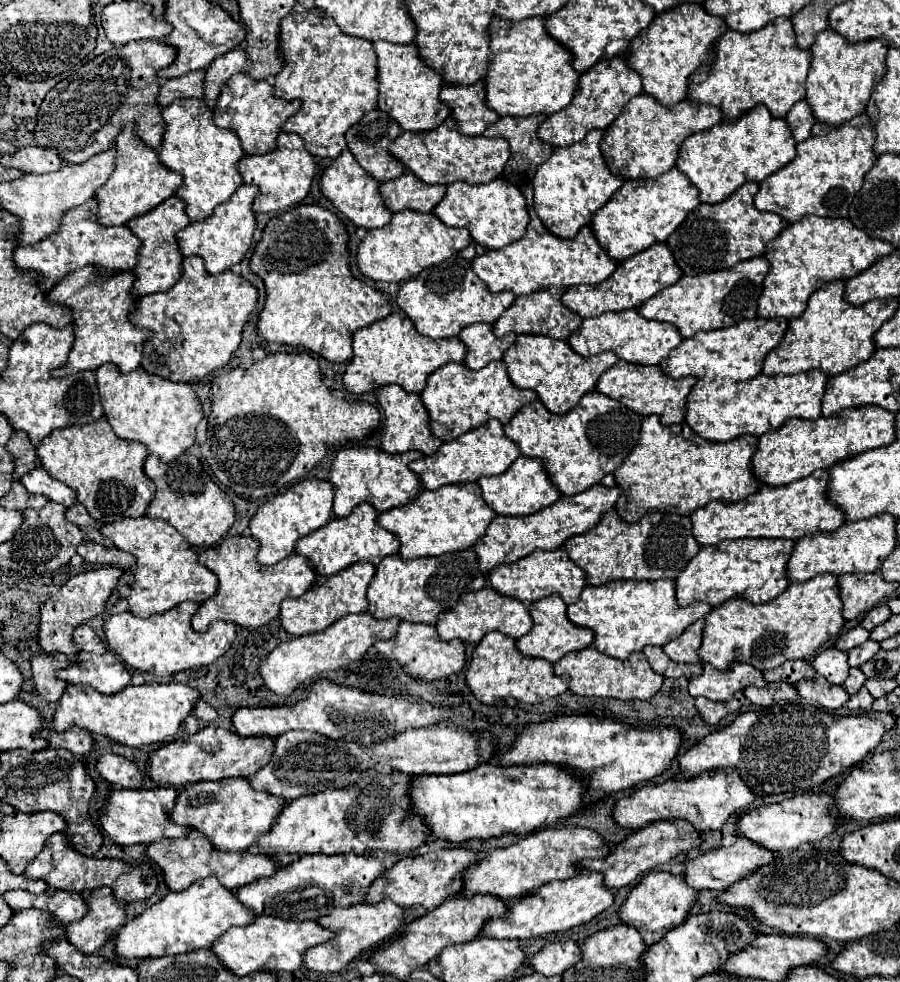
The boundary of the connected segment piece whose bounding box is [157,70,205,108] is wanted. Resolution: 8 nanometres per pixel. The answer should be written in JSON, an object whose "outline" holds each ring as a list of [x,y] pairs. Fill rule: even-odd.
{"outline":[[[195,70],[181,78],[165,80],[161,84],[161,92],[157,96],[159,106],[165,108],[177,98],[201,98],[203,96],[203,72],[205,70]]]}

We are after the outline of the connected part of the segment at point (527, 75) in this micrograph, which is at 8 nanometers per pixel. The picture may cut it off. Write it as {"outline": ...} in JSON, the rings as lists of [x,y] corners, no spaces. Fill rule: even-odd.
{"outline":[[[527,18],[519,24],[507,24],[507,20],[491,20],[491,58],[487,66],[485,102],[499,116],[531,116],[531,114],[555,114],[565,108],[575,96],[579,74],[573,70],[573,56],[557,40],[545,32],[545,18]]]}

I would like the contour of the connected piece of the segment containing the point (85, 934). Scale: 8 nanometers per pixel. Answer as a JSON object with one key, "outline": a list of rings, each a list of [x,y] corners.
{"outline":[[[109,888],[93,890],[85,902],[87,914],[65,928],[65,938],[79,952],[93,954],[125,924],[125,906],[111,896]]]}

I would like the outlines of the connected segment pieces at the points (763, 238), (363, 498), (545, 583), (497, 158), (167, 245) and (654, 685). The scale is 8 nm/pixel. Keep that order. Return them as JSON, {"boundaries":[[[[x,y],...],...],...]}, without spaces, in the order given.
{"boundaries":[[[[743,184],[743,188],[731,194],[723,204],[701,204],[689,212],[685,222],[667,240],[667,246],[683,274],[695,276],[703,272],[725,270],[741,260],[763,256],[767,242],[775,240],[781,230],[787,228],[787,220],[773,212],[759,212],[753,206],[757,190],[757,184]]],[[[351,446],[343,448],[329,474],[329,482],[333,484],[335,490],[335,500],[333,500],[333,512],[337,518],[345,518],[357,504],[369,502],[377,512],[387,512],[397,506],[405,506],[411,500],[419,496],[423,490],[419,478],[409,470],[409,462],[423,458],[421,452],[409,450],[403,454],[387,454],[379,448],[367,448],[367,446]]],[[[563,548],[551,550],[551,552],[535,550],[529,556],[513,562],[513,564],[495,566],[489,574],[489,582],[497,594],[517,598],[523,604],[531,604],[531,602],[547,598],[551,594],[559,594],[565,604],[575,604],[575,600],[579,600],[579,592],[587,584],[585,572],[567,556],[567,552]]],[[[447,118],[437,130],[423,134],[399,134],[389,144],[389,154],[399,160],[411,174],[427,184],[451,184],[451,182],[467,182],[467,184],[487,184],[501,176],[505,162],[509,160],[509,144],[503,138],[485,138],[485,136],[463,136],[455,128],[455,122]]],[[[171,196],[169,200],[165,200],[163,204],[153,208],[151,212],[141,214],[141,216],[127,222],[127,228],[141,240],[141,248],[137,252],[137,264],[133,268],[135,282],[133,282],[131,292],[135,294],[135,298],[147,296],[153,292],[163,292],[163,290],[171,288],[175,280],[179,280],[179,264],[181,264],[183,256],[177,250],[175,234],[179,230],[183,230],[187,224],[189,224],[189,218],[185,214],[183,202],[175,196]]],[[[593,646],[567,654],[555,666],[557,676],[569,676],[569,690],[577,696],[597,696],[597,698],[617,698],[617,700],[649,700],[655,696],[663,684],[663,678],[651,670],[643,652],[631,654],[627,660],[615,660],[603,656]]]]}

